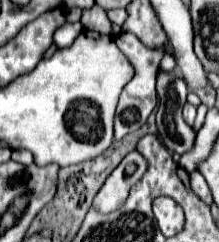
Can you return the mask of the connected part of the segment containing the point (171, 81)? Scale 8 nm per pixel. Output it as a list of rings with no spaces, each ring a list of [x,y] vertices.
[[[176,72],[158,74],[158,110],[156,128],[164,146],[176,154],[192,150],[196,140],[196,130],[182,120],[182,106],[186,104],[186,82]]]

